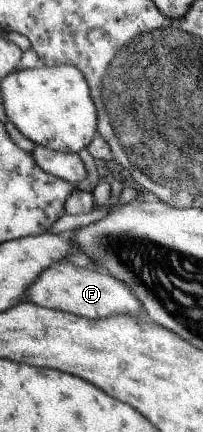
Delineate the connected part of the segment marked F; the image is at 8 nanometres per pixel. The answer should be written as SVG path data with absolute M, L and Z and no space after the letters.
M55 262L41 276L37 276L31 286L27 286L25 300L39 307L56 309L87 318L107 318L107 316L135 316L141 307L139 300L129 292L128 284L119 282L109 274L98 274L93 270L73 266L69 262Z

